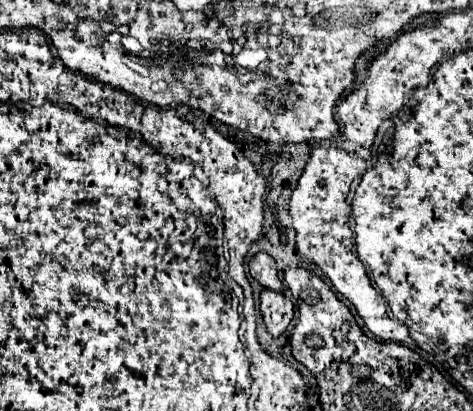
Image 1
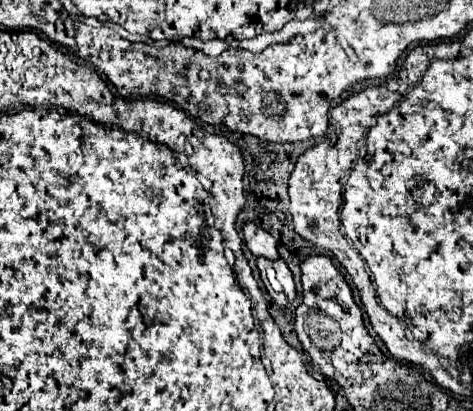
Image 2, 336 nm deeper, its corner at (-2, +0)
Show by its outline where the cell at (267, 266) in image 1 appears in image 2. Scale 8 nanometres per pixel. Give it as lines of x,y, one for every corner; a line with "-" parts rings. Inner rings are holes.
248,222
244,226
244,242
246,242
246,248
256,256
256,258
268,258
268,260
276,260
280,254
278,254
278,248
276,248
276,240
266,232
262,230
258,224
254,222

